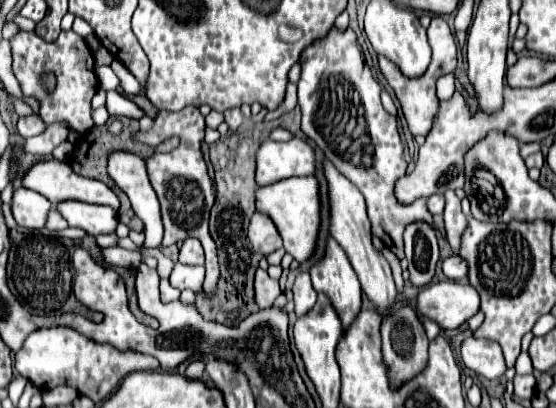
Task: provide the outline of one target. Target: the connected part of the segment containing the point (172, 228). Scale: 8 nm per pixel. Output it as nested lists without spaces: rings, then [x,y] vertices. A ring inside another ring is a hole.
[[[186,106],[180,112],[160,112],[158,118],[154,120],[154,130],[150,134],[138,132],[138,140],[146,142],[150,146],[158,146],[160,142],[178,136],[180,144],[174,148],[174,152],[166,154],[156,154],[146,160],[148,176],[150,182],[160,198],[162,206],[162,224],[164,224],[164,246],[174,244],[174,240],[186,240],[188,236],[194,236],[202,242],[202,248],[206,252],[206,282],[204,282],[204,292],[212,298],[216,294],[216,286],[220,280],[220,264],[218,264],[218,250],[216,244],[210,236],[208,230],[208,216],[210,208],[214,204],[214,182],[208,176],[206,162],[200,152],[200,142],[204,140],[204,116],[198,112],[196,106]]]

